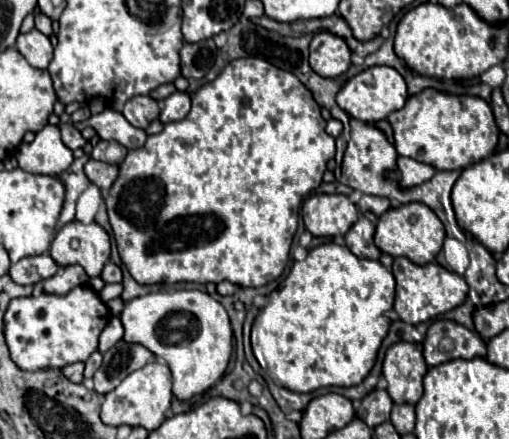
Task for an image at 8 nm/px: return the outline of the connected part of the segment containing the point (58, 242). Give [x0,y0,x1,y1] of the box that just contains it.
[49,223,111,277]

